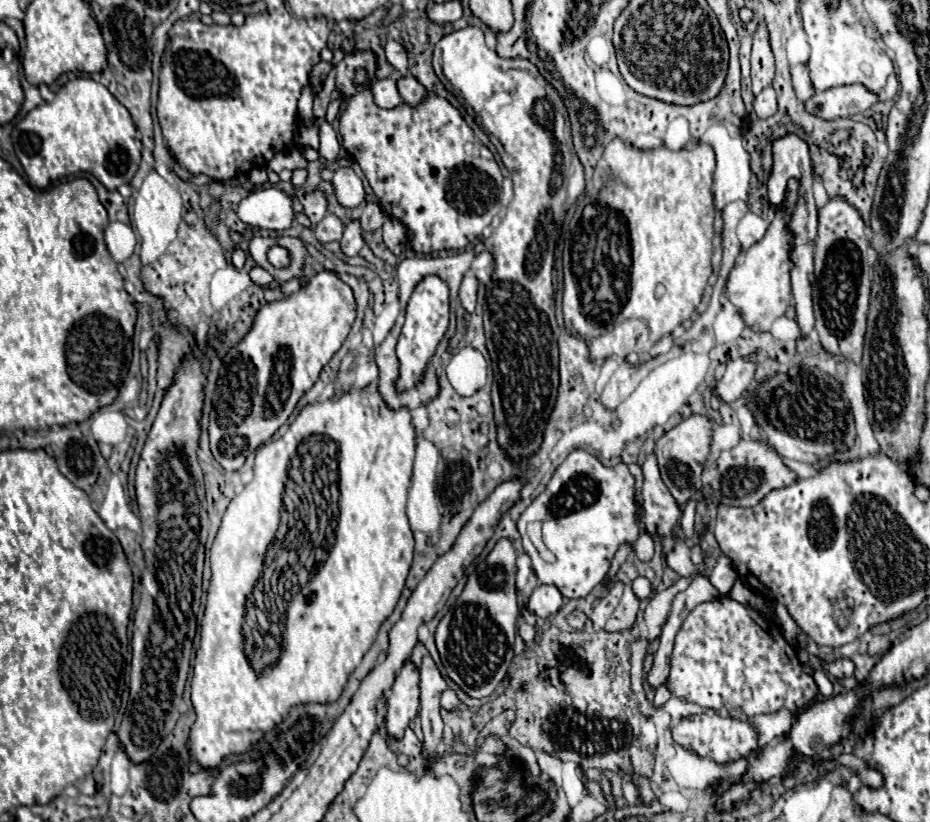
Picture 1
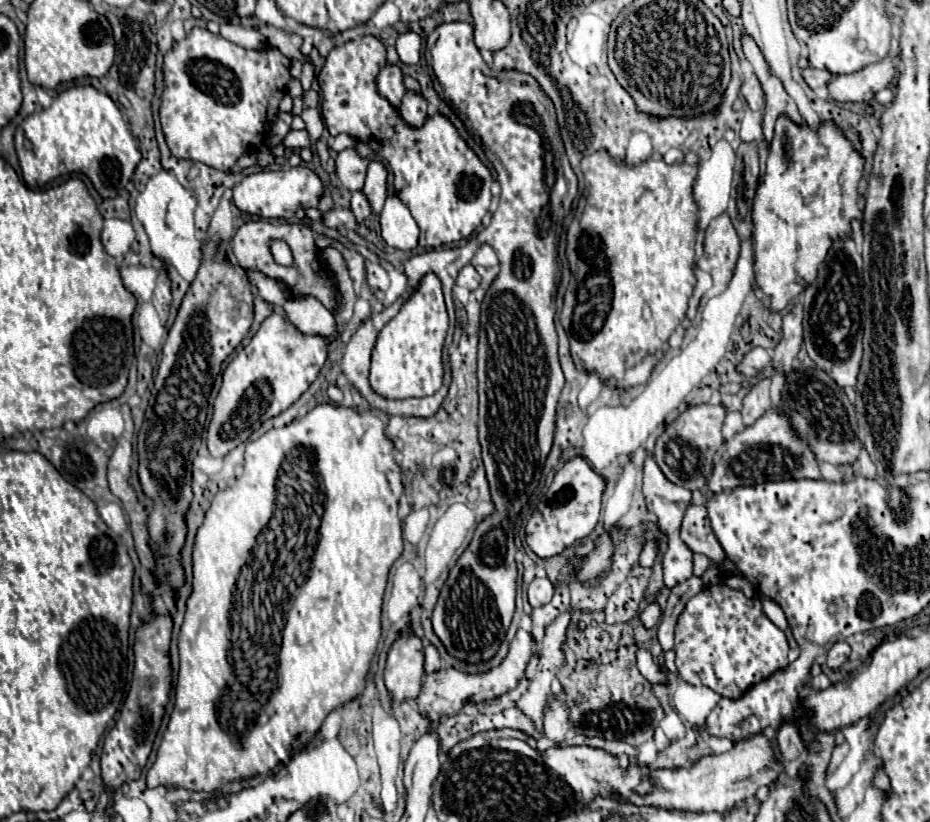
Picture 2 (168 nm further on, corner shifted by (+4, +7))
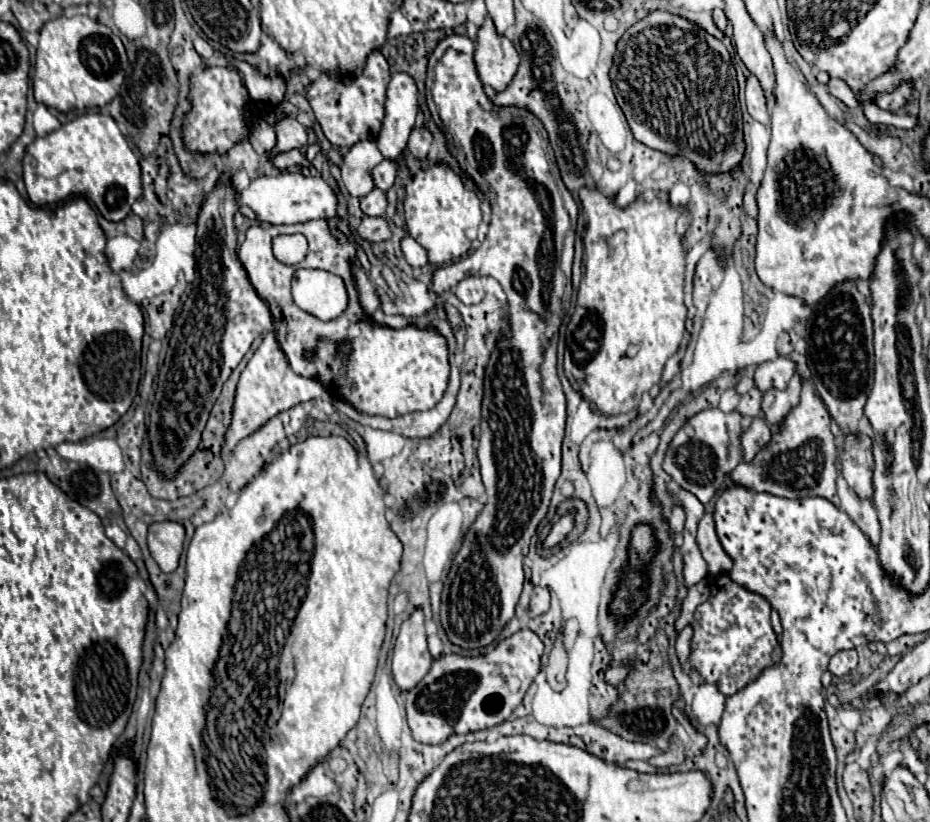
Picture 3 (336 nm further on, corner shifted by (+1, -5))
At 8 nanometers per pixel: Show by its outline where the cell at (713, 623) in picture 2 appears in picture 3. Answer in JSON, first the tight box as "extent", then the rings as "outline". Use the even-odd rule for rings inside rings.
{"extent":[691,576,779,696],"outline":[[[717,576],[711,586],[711,598],[697,606],[691,622],[691,668],[703,684],[715,684],[725,696],[737,694],[765,668],[773,666],[773,648],[779,644],[771,628],[769,602],[735,584],[729,576]]]}

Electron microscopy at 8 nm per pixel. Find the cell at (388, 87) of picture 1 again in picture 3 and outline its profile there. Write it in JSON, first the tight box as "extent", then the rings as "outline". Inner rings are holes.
{"extent":[377,72,417,160],"outline":[[[405,72],[391,76],[387,86],[385,122],[377,138],[377,146],[387,160],[397,160],[409,140],[417,116],[417,86]]]}

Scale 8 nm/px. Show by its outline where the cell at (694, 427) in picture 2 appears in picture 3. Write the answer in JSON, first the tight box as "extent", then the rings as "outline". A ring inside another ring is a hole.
{"extent":[663,408,741,504],"outline":[[[719,408],[703,410],[683,424],[683,428],[671,440],[663,470],[687,492],[695,494],[703,504],[707,504],[715,492],[725,486],[729,472],[741,460],[741,414],[739,412],[721,412]]]}

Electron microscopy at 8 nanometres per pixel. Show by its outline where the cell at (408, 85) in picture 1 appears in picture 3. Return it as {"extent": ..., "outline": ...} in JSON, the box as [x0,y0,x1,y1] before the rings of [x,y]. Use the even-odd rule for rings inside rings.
{"extent":[407,126,433,160],"outline":[[[425,126],[413,128],[413,132],[411,132],[411,136],[409,136],[407,150],[409,150],[415,158],[423,160],[423,158],[427,156],[427,152],[429,152],[431,142],[433,142],[433,136],[431,136],[431,132],[429,132]]]}

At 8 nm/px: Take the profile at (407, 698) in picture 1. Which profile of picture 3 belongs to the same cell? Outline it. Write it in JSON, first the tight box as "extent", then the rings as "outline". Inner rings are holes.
{"extent":[393,610,431,692],"outline":[[[415,610],[401,626],[393,648],[393,680],[401,692],[407,692],[423,680],[431,668],[431,654],[427,650],[427,636],[423,626],[423,612]]]}

